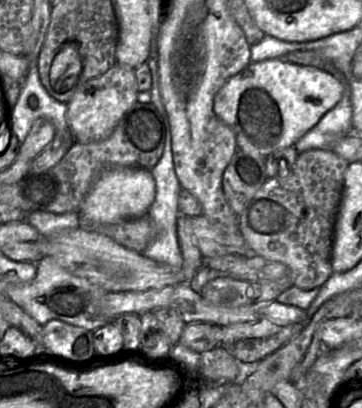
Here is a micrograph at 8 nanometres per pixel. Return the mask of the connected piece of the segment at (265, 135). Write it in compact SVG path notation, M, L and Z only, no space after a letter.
M269 59L250 63L231 77L214 97L214 113L233 130L237 150L247 155L260 155L265 159L282 149L294 147L296 142L311 131L320 120L341 101L344 86L333 76L316 68L303 67L282 59Z

